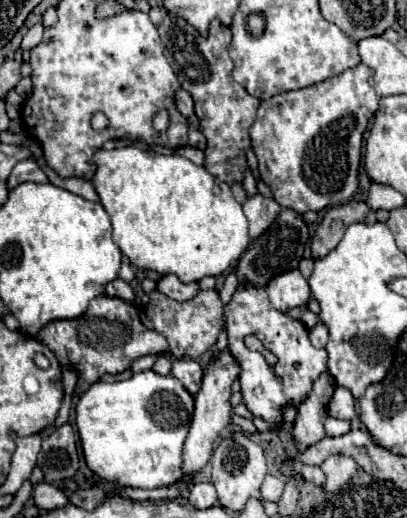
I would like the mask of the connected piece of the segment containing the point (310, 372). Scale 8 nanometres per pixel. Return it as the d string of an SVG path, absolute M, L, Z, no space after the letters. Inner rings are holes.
M240 284L232 294L232 300L224 306L226 314L226 332L228 332L228 350L240 366L240 388L246 408L264 420L280 422L282 420L282 406L288 402L300 404L312 388L312 382L326 372L328 354L324 348L314 348L308 338L308 328L300 322L290 318L284 312L278 312L264 288L256 288L252 284ZM246 336L256 336L262 346L276 356L276 364L268 364L264 354L258 350L250 350L244 344Z

